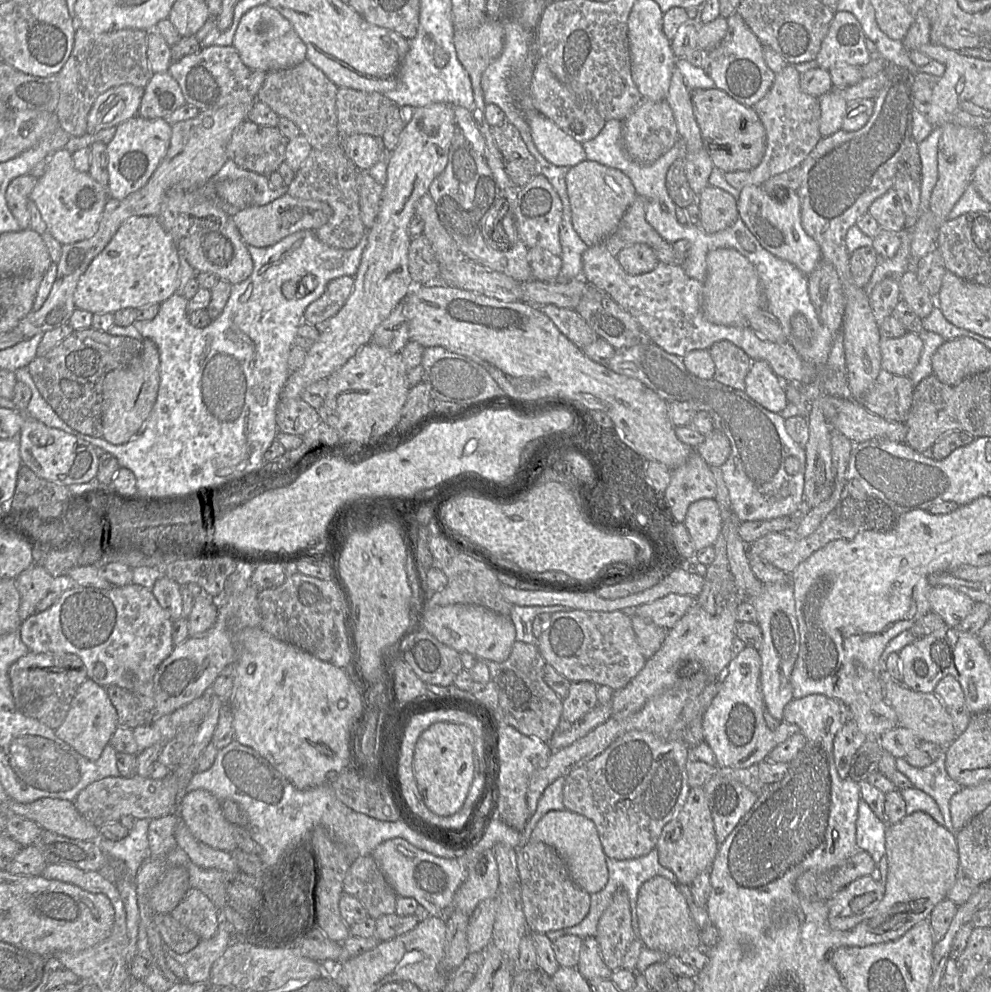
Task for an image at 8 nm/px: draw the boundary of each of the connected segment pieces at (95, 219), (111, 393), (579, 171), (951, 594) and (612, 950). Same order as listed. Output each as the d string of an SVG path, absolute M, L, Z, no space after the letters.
M66 148L55 150L47 160L44 174L38 178L30 193L30 199L36 204L47 230L59 243L71 244L92 237L109 198L107 187L95 181L88 172L78 171L73 164L72 152Z
M148 338L142 340L143 346L138 357L129 365L108 372L102 384L102 437L113 445L120 445L132 439L149 416L158 393L160 358L157 345Z
M588 159L570 168L566 174L566 188L572 226L588 247L602 243L615 231L636 198L634 185L628 176L616 168Z
M931 587L928 599L931 611L950 627L958 627L975 603L967 595L950 587Z
M623 887L616 890L612 902L601 915L595 939L607 967L612 972L620 969L629 945L636 939L629 897Z

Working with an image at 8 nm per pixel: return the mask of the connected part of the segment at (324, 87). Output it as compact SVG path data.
M308 60L282 70L267 72L256 100L268 105L279 117L295 123L311 147L321 149L338 140L336 93L338 87Z

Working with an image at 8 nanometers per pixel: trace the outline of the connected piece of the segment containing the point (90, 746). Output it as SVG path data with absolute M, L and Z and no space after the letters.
M86 679L77 688L66 717L55 730L55 735L80 755L95 761L110 742L117 726L117 712L109 699L106 688L96 684L91 679Z

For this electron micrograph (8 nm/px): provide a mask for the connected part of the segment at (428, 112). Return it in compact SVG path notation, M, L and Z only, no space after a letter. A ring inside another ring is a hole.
M433 103L415 108L396 148L388 153L387 179L379 211L374 225L368 230L368 241L354 276L353 291L342 308L321 326L320 336L307 350L303 365L290 372L281 398L300 398L307 386L327 379L342 367L362 346L371 342L375 329L413 289L408 270L408 249L412 238L409 223L418 200L428 193L430 184L447 164L456 128L452 104Z

